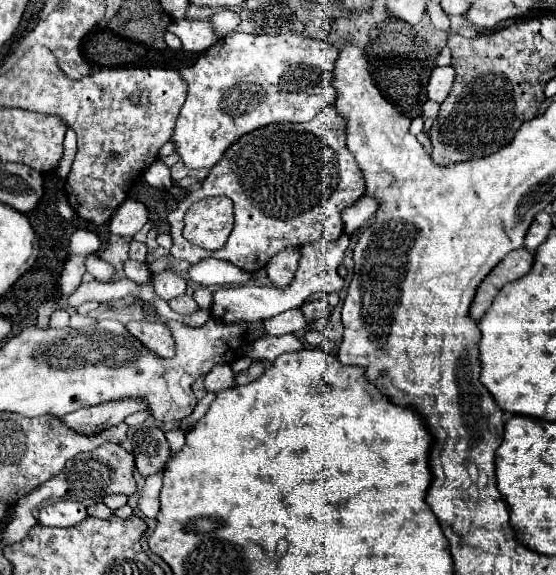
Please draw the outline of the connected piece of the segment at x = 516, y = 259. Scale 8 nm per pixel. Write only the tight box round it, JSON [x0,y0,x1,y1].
[471,247,533,319]

